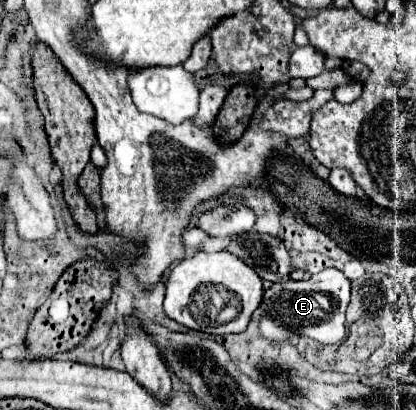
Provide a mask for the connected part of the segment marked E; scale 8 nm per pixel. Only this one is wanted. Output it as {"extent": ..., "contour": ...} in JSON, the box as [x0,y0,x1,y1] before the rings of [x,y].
{"extent":[259,269,349,343],"contour":[[[323,269],[319,273],[315,273],[311,279],[307,281],[279,281],[273,283],[271,289],[265,289],[263,293],[263,301],[259,305],[261,311],[261,319],[259,319],[259,333],[263,339],[271,341],[271,343],[283,343],[291,337],[311,337],[319,343],[339,343],[345,337],[345,309],[349,305],[349,279],[337,271],[337,269]]]}

